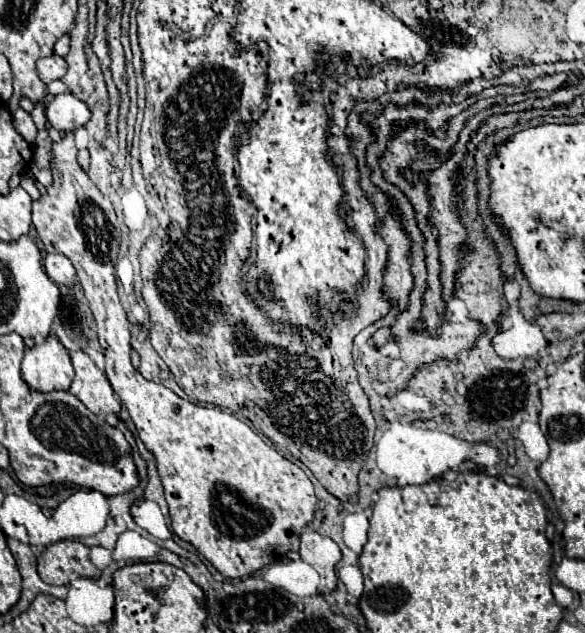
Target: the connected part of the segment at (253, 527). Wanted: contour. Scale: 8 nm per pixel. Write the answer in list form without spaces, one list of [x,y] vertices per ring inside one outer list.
[[[73,134],[63,136],[51,146],[51,174],[53,184],[47,188],[47,196],[39,202],[33,202],[33,226],[47,252],[65,254],[77,268],[79,284],[85,290],[85,298],[91,304],[91,310],[99,328],[99,342],[107,360],[105,372],[107,378],[127,406],[139,438],[155,454],[157,470],[165,488],[165,500],[169,506],[169,518],[173,532],[193,544],[223,576],[243,578],[263,566],[277,562],[289,550],[299,550],[299,536],[303,528],[313,520],[317,498],[309,476],[291,460],[281,456],[273,446],[269,446],[257,432],[253,432],[245,422],[237,420],[233,414],[217,410],[213,406],[199,406],[189,400],[179,398],[173,390],[163,384],[145,380],[139,370],[131,364],[131,324],[117,296],[115,280],[115,260],[121,244],[121,230],[115,218],[115,210],[107,196],[91,182],[87,172],[77,164],[77,148]]]

